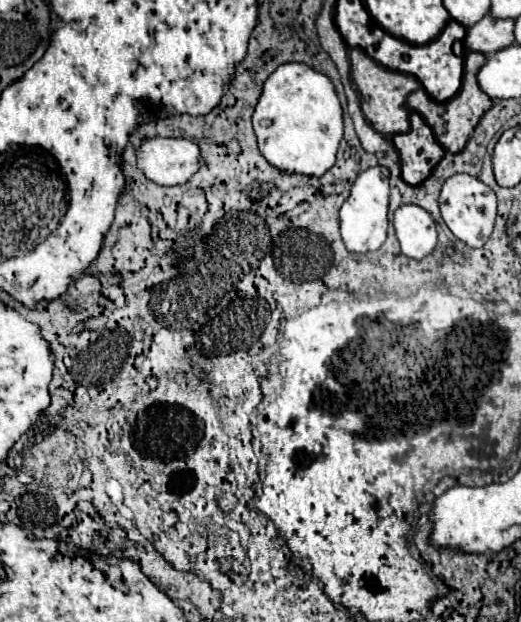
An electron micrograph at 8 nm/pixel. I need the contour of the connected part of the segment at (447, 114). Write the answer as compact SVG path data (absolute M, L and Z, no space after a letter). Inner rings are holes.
M472 52L466 56L464 60L464 76L462 76L462 86L460 90L456 92L456 96L448 102L434 102L422 88L412 92L408 96L408 106L418 112L422 116L422 120L426 120L426 124L430 124L432 132L434 132L434 138L438 140L438 144L442 144L442 148L446 152L452 152L452 154L458 154L464 150L466 142L468 142L468 136L472 134L472 130L476 128L478 120L482 118L482 114L486 110L492 108L492 100L478 88L478 82L476 82L476 74L478 74L478 68L482 68L482 64L486 62L486 56L484 54L478 54L478 52Z

